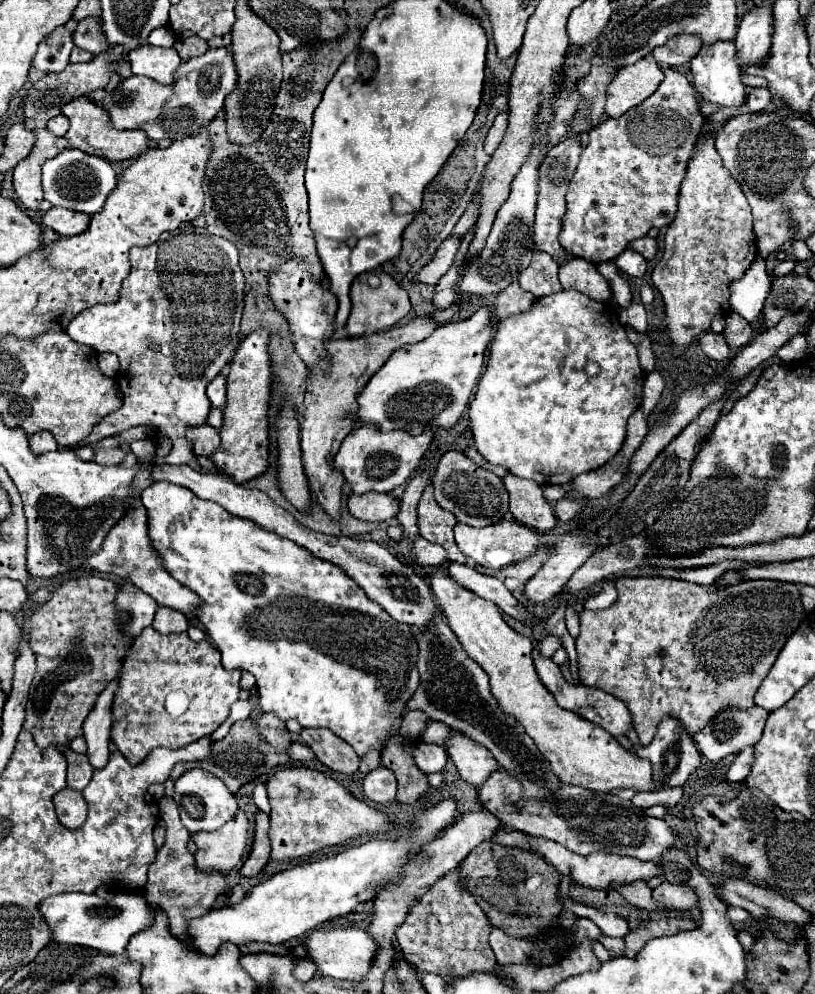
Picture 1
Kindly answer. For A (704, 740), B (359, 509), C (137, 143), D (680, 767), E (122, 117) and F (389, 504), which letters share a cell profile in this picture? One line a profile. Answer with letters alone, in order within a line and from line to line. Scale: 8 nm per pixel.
A
B F
C
D
E

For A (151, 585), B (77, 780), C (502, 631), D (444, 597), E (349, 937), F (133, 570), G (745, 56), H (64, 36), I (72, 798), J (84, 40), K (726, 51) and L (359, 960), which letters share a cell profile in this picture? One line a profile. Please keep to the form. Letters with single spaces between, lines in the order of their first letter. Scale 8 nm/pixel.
A F
B
C D
E L
G
H
I
J
K

